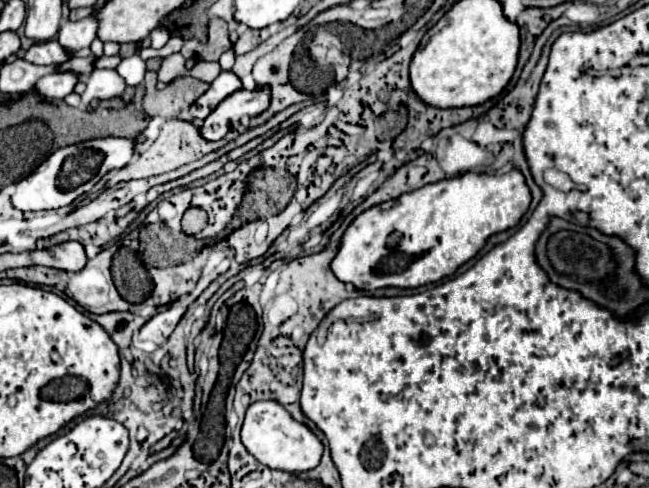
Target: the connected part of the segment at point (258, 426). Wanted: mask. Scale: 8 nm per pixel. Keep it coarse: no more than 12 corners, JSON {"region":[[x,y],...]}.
{"region":[[274,400],[250,404],[242,444],[286,472],[316,468],[320,438]]}

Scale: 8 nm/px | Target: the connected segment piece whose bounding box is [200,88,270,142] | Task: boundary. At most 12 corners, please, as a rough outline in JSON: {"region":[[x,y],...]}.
{"region":[[268,88],[238,90],[202,120],[202,138],[224,138],[232,122],[268,108]]}

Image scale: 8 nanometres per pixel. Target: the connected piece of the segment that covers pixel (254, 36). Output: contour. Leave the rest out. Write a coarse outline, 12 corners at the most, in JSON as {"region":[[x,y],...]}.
{"region":[[246,28],[234,44],[234,54],[250,52],[270,34]]}

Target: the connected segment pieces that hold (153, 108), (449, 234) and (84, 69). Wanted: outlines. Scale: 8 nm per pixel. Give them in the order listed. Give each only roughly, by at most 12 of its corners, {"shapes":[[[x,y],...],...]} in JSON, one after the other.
{"shapes":[[[176,78],[162,90],[146,92],[150,116],[178,118],[206,90],[208,82]],[[518,170],[466,172],[350,224],[330,268],[364,292],[452,276],[516,226]],[[94,56],[70,58],[60,66],[60,72],[74,70],[88,76]]]}

